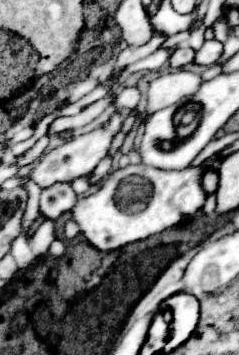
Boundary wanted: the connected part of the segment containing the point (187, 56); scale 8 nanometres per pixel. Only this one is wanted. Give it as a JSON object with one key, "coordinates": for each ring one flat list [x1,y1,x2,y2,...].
{"coordinates":[[175,49,173,55,171,55,171,59,169,59,171,69,181,69,181,67,189,65,193,61,193,55,195,55,193,49]]}

